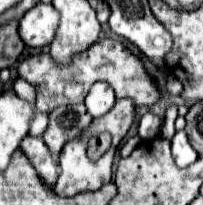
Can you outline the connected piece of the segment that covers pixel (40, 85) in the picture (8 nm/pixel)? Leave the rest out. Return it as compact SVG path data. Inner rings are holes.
M104 38L104 40L98 40L96 44L92 44L84 54L76 56L72 66L68 66L68 68L56 68L56 64L52 64L52 60L48 60L46 52L32 54L20 62L18 76L36 88L34 106L36 106L36 112L42 112L42 114L50 114L58 106L84 102L90 86L98 80L108 82L114 88L118 100L130 98L136 106L152 106L160 98L158 88L146 74L142 62L124 44L120 44L118 40L112 40L112 38Z

